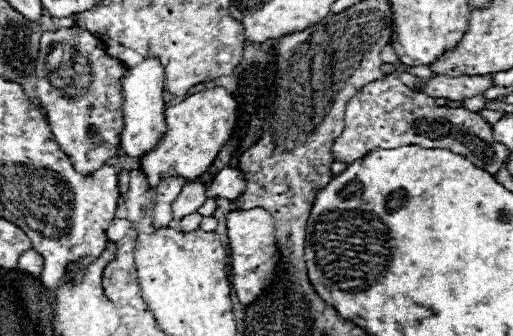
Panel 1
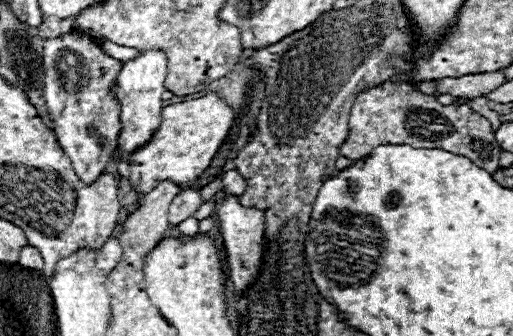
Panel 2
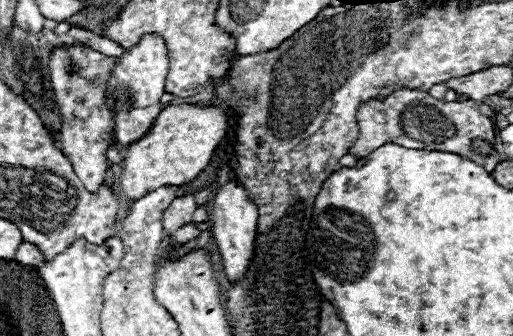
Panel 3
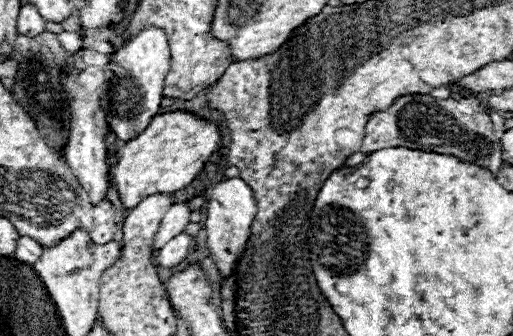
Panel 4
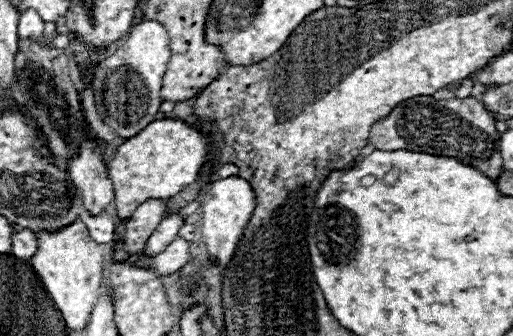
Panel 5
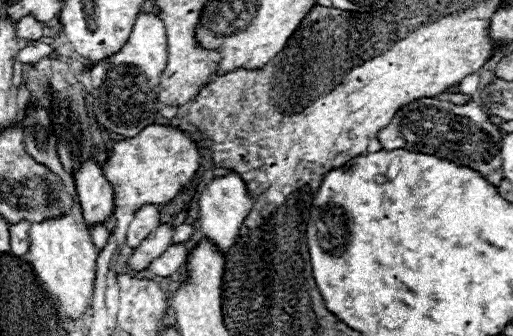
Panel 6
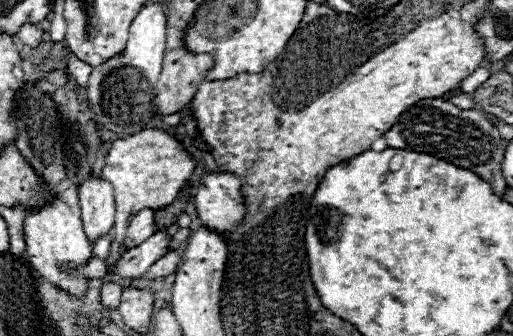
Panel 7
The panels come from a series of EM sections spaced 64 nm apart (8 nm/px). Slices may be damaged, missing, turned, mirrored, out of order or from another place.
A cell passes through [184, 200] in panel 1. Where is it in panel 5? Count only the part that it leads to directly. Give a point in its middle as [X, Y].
[163, 236]

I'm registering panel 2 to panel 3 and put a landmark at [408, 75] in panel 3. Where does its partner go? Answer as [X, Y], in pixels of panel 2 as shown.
[408, 75]

